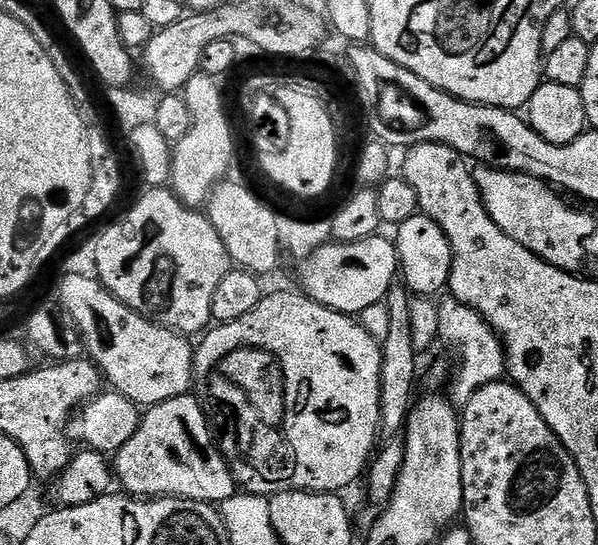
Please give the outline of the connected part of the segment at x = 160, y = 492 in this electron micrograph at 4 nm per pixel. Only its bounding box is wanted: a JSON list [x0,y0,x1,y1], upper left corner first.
[112,395,236,503]

